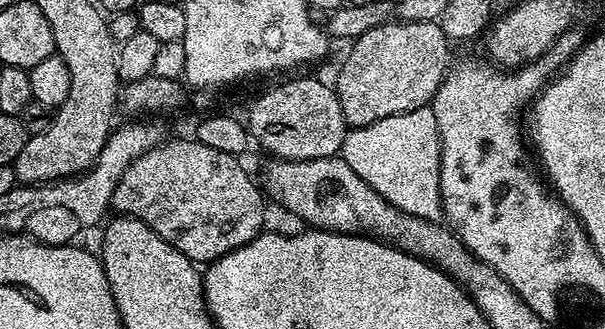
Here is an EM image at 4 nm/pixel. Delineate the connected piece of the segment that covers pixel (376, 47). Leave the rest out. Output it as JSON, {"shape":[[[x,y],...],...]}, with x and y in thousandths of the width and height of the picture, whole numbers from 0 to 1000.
{"shape":[[[645,61],[626,85],[613,85],[613,97],[600,97],[582,131],[577,167],[557,225],[554,271],[557,301],[567,328],[572,386],[620,377],[620,365],[633,365],[640,353],[660,353],[666,340],[679,340],[686,328],[699,328],[714,313],[722,271],[745,210],[742,149],[745,131],[722,67],[664,67]]]}

